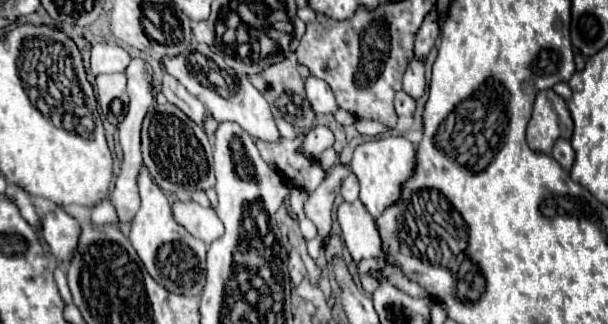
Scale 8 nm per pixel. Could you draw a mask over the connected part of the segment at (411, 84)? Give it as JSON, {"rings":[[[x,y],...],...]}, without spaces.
{"rings":[[[411,60],[407,72],[403,76],[403,92],[407,92],[413,100],[419,100],[425,92],[425,66],[419,60]]]}

